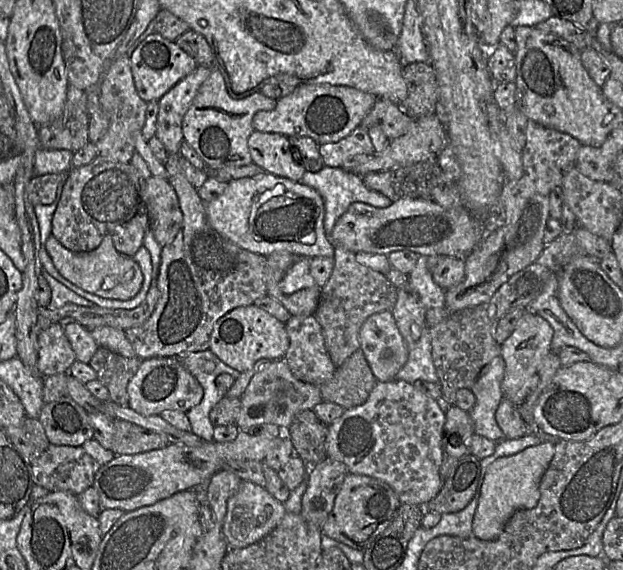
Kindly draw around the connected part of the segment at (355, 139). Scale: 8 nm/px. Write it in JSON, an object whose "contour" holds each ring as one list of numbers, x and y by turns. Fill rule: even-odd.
{"contour":[[359,126,347,137,333,143,319,144,324,166,342,167,353,157,374,153,368,129]]}

